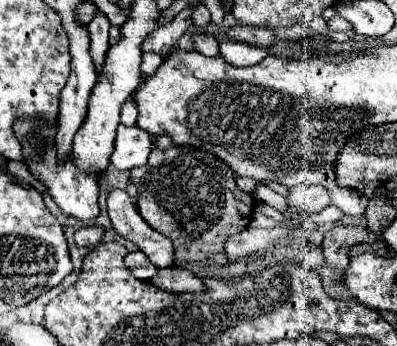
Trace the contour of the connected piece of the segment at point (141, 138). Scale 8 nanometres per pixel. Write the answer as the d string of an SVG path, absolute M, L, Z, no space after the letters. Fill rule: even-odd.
M119 124L111 164L119 170L131 170L147 164L149 154L151 154L151 136L137 126Z

